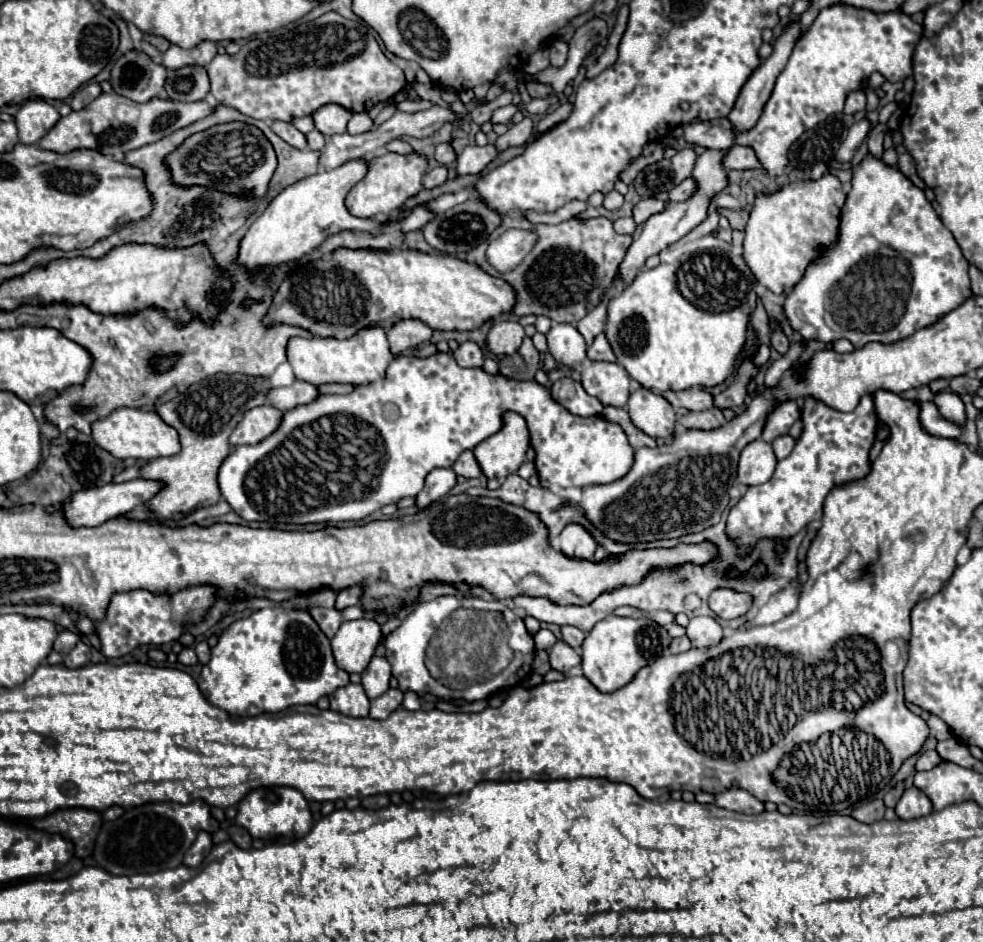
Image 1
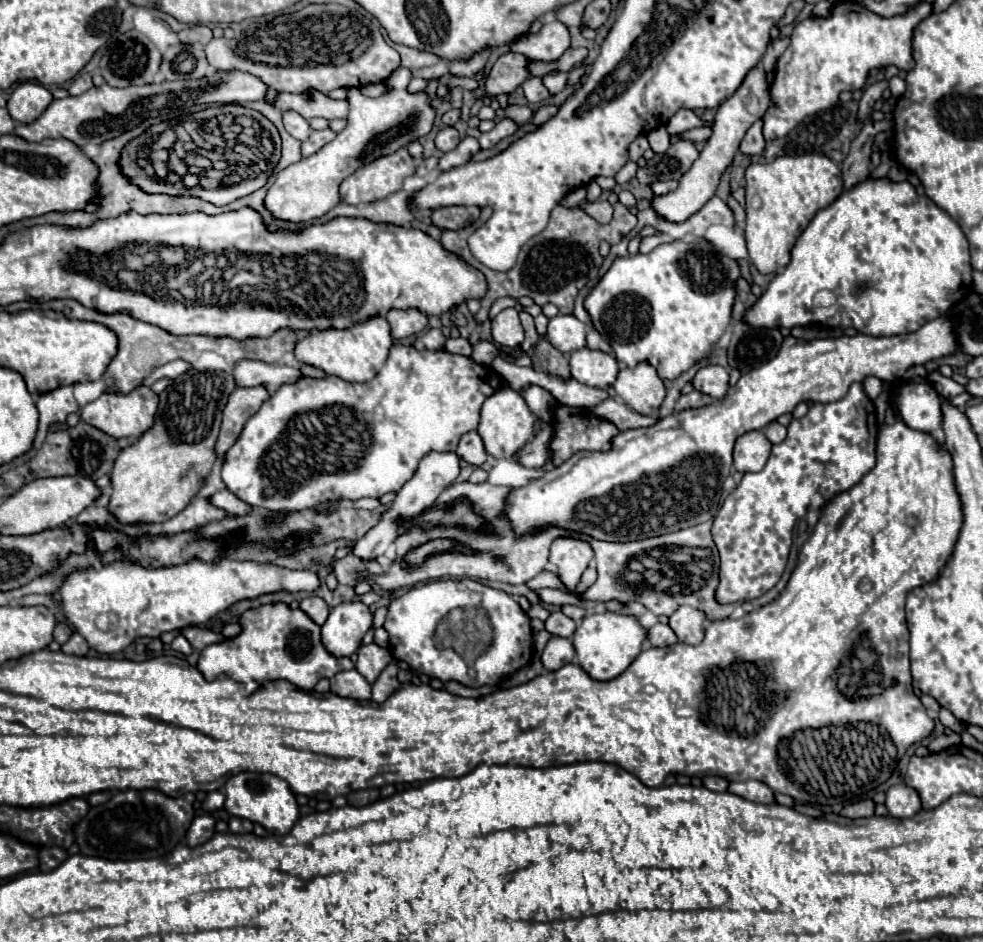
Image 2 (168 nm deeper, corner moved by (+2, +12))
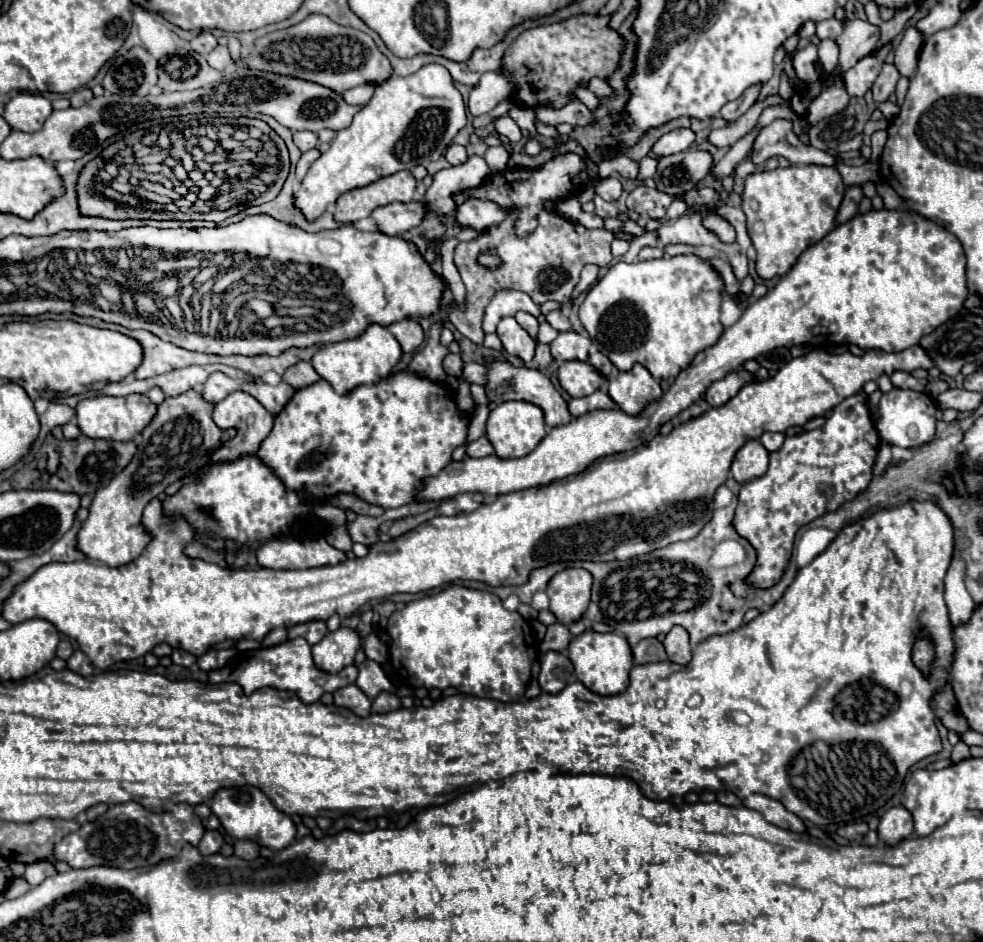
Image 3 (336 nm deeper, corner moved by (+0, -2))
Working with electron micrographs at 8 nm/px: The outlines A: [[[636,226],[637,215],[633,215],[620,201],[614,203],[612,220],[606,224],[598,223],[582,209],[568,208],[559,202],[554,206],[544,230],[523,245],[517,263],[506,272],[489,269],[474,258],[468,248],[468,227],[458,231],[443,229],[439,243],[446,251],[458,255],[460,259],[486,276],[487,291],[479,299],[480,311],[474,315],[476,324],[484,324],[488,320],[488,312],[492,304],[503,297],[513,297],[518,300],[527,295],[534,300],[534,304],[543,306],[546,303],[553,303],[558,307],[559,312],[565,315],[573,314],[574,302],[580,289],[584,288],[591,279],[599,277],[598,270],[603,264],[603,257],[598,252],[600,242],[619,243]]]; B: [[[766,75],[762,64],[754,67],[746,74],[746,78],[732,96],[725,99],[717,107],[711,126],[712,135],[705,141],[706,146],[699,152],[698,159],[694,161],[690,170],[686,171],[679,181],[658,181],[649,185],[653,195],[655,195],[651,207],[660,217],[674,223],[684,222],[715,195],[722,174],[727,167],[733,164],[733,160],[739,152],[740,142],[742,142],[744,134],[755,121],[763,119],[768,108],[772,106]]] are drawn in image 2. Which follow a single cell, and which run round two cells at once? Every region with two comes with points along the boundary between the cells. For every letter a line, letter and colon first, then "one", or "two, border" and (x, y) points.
A: one
B: two, border (679, 181), (677, 187), (670, 192), (655, 196)

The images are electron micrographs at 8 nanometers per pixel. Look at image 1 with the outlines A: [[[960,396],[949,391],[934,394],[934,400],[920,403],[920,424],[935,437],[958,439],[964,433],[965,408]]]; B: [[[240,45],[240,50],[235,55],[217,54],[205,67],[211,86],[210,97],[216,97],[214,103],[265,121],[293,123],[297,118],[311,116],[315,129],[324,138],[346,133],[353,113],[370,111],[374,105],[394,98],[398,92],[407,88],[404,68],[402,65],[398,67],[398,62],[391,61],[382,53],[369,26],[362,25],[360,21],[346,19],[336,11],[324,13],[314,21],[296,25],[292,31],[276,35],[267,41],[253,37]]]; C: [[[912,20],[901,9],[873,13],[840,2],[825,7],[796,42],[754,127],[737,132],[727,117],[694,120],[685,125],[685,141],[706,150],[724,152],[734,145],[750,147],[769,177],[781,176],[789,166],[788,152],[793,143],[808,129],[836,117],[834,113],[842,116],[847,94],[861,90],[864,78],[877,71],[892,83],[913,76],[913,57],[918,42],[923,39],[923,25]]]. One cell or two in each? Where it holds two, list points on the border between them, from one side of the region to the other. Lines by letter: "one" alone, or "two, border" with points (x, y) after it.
A: two, border (933, 401), (937, 411), (942, 416), (962, 426)
B: two, border (352, 113), (339, 104), (328, 103), (320, 106), (310, 115)
C: one

